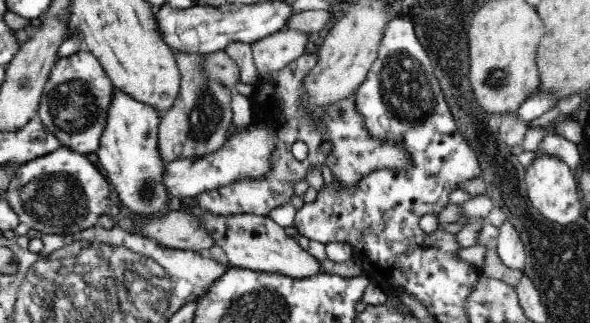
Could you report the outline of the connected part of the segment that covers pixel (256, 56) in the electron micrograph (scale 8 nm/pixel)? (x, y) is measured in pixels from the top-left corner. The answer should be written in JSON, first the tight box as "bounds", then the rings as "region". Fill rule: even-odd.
{"bounds":[251,28,308,76],"region":[[[285,28],[251,44],[253,61],[261,76],[276,74],[304,54],[308,34]]]}

